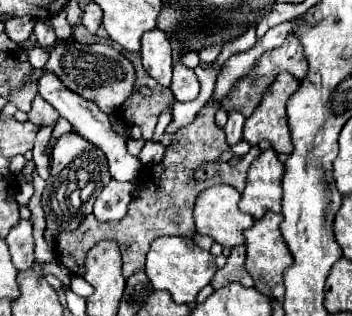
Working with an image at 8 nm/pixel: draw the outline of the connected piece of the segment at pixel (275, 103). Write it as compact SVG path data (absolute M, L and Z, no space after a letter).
M280 72L268 92L264 94L264 100L254 110L250 118L246 118L244 124L244 140L252 146L258 146L260 142L268 140L272 142L276 152L292 152L292 136L288 130L288 116L286 116L286 104L288 98L300 88L300 82L292 78L288 72Z

